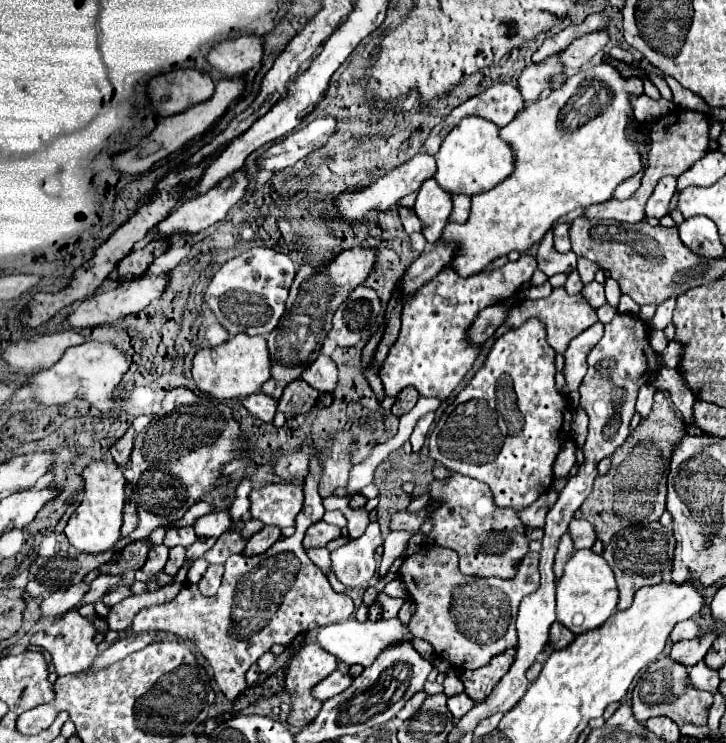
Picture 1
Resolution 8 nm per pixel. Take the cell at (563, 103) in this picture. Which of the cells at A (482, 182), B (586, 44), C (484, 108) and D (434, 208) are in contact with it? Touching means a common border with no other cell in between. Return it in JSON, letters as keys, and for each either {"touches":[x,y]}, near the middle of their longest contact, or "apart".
{"A":{"touches":[512,165]},"B":{"touches":[581,69]},"C":{"touches":[513,117]},"D":{"touches":[443,229]}}

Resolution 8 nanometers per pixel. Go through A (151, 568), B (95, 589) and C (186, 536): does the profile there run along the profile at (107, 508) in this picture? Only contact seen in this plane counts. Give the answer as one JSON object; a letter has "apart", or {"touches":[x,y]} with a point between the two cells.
{"A":"apart","B":"apart","C":"apart"}

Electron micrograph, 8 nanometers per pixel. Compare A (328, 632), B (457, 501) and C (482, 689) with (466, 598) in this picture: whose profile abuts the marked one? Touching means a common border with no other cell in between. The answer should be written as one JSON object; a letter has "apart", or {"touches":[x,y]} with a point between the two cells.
{"A":{"touches":[410,632]},"B":{"touches":[477,576]},"C":{"touches":[489,661]}}

